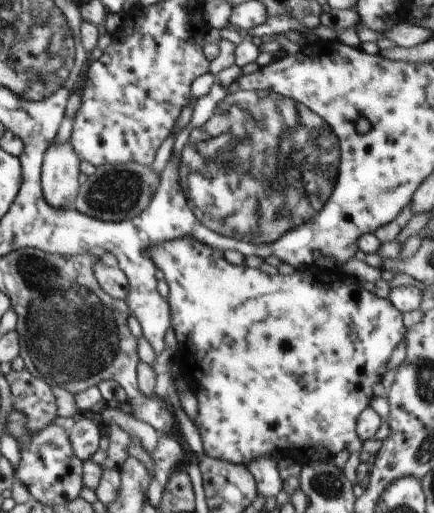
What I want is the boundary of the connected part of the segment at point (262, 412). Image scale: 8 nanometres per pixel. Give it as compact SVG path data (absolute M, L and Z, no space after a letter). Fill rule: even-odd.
M181 237L173 241L163 241L149 249L149 257L155 266L165 274L169 286L169 303L171 327L177 336L177 353L173 364L179 367L179 373L188 377L194 385L194 395L198 403L198 412L193 421L197 427L203 450L207 457L227 461L235 465L248 466L251 461L261 457L291 458L301 465L313 461L331 462L343 451L349 454L361 452L363 441L357 437L356 422L359 415L370 407L373 400L373 385L382 381L387 361L391 358L397 345L404 339L406 328L403 325L402 312L398 311L391 301L364 289L362 283L350 278L343 271L323 271L316 266L295 270L291 275L267 275L251 267L233 267L225 257L193 237Z

